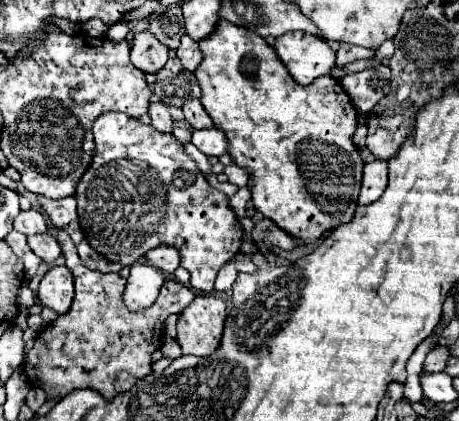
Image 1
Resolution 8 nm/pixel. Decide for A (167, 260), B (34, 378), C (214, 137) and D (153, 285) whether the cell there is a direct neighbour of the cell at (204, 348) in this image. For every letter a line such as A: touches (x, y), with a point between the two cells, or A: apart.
A: apart
B: touches (187, 305)
C: apart
D: apart

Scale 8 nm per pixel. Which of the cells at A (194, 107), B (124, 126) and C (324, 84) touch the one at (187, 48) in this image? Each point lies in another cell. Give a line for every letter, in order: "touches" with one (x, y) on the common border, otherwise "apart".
A: apart
B: apart
C: touches (202, 57)

